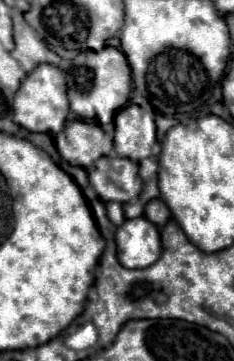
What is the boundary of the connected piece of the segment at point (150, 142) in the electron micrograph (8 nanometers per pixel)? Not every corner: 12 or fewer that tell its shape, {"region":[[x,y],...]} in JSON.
{"region":[[128,104],[114,118],[114,152],[161,152],[154,116]]}

